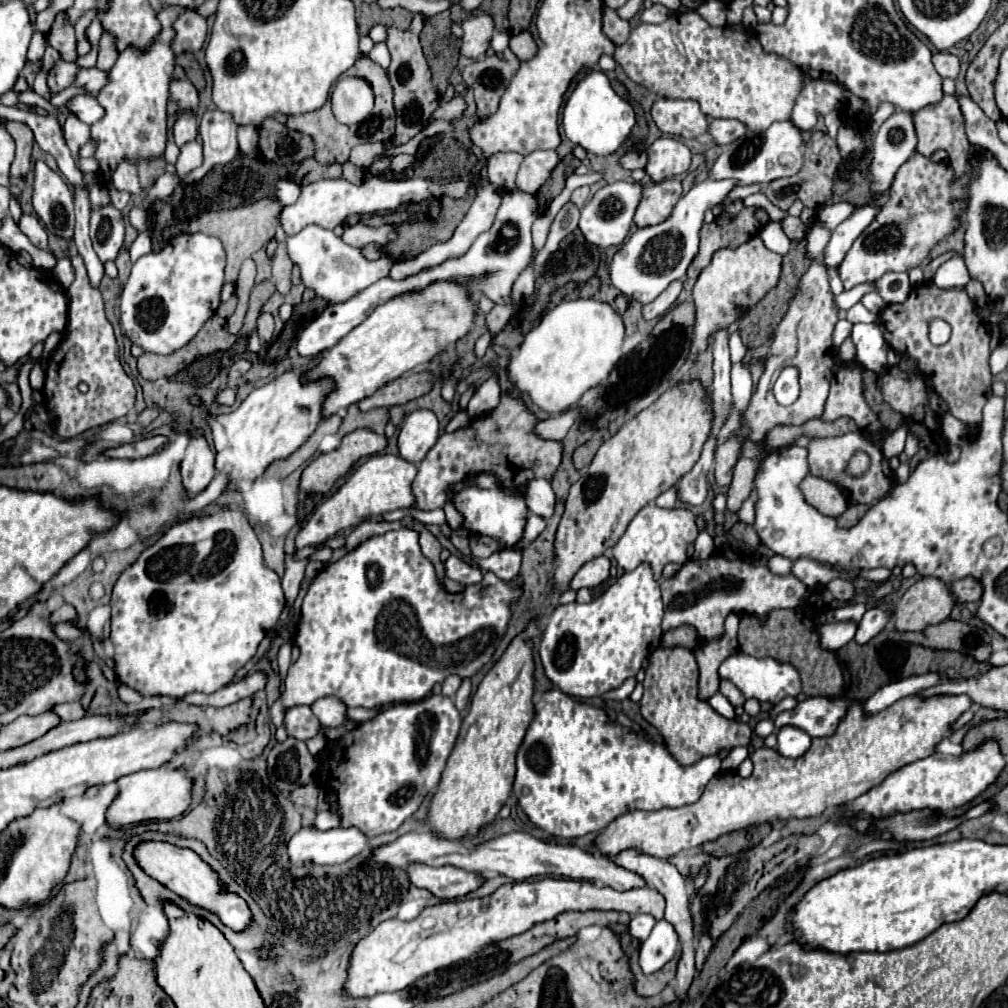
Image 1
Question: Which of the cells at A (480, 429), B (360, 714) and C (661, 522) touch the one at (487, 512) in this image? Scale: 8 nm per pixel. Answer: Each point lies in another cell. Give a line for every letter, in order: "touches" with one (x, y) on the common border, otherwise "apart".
A: touches (510, 490)
B: apart
C: apart

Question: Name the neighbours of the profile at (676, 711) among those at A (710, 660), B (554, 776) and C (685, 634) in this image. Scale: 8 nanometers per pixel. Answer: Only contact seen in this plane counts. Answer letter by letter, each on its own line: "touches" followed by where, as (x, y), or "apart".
A: touches (699, 677)
B: touches (678, 760)
C: touches (676, 646)

